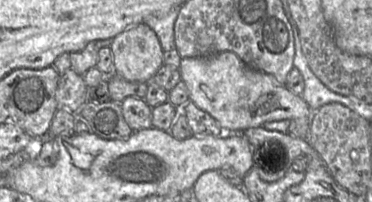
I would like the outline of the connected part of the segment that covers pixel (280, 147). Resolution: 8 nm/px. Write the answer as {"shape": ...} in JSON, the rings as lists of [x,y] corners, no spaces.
{"shape":[[[263,127],[248,128],[241,132],[249,141],[253,167],[261,180],[274,182],[284,176],[297,157],[320,159],[319,154],[305,138],[270,131]]]}

